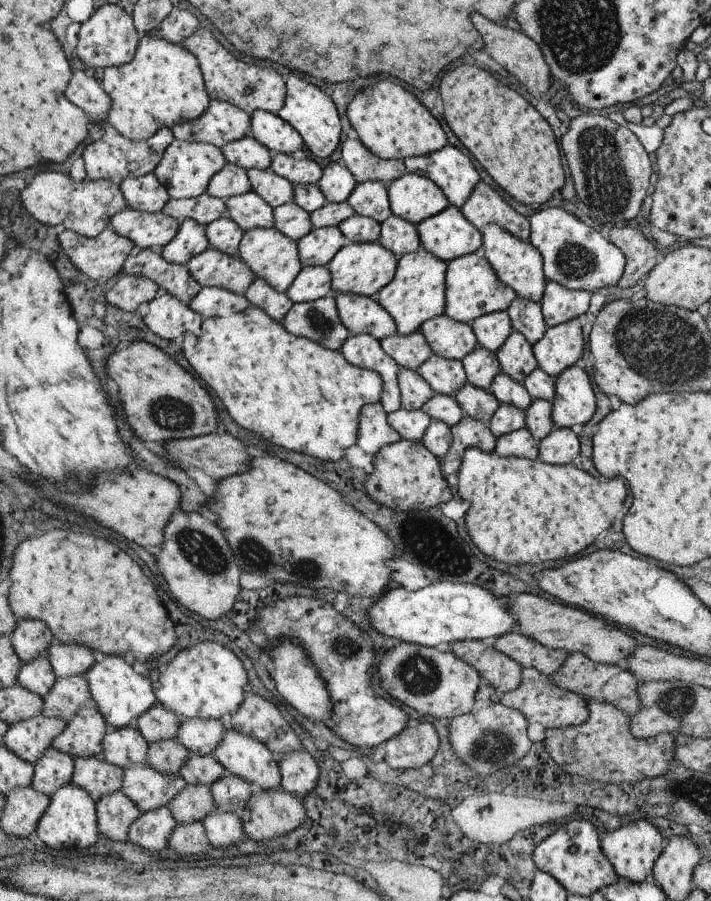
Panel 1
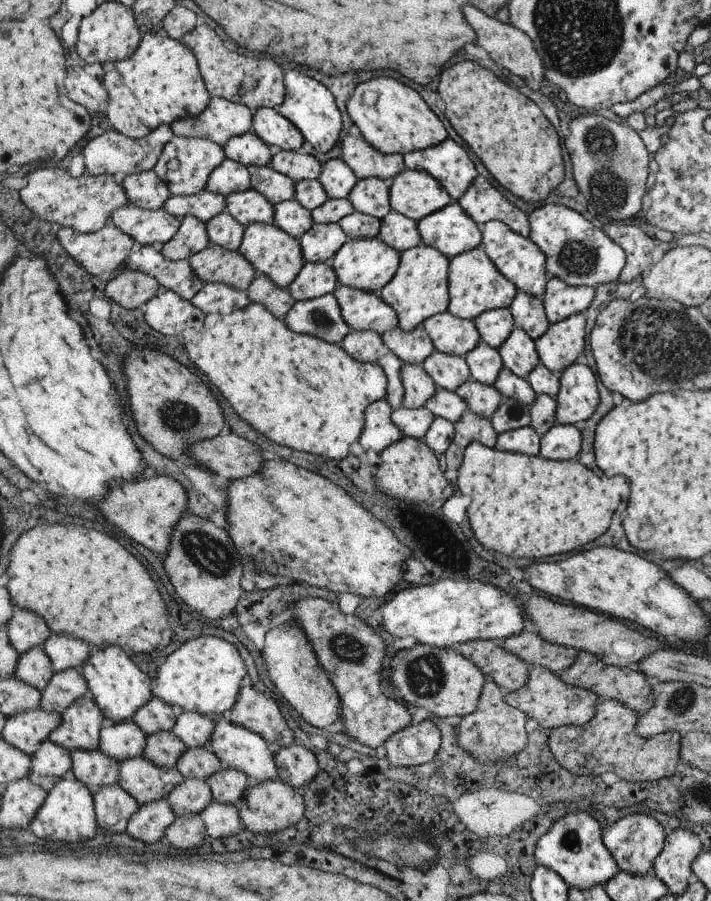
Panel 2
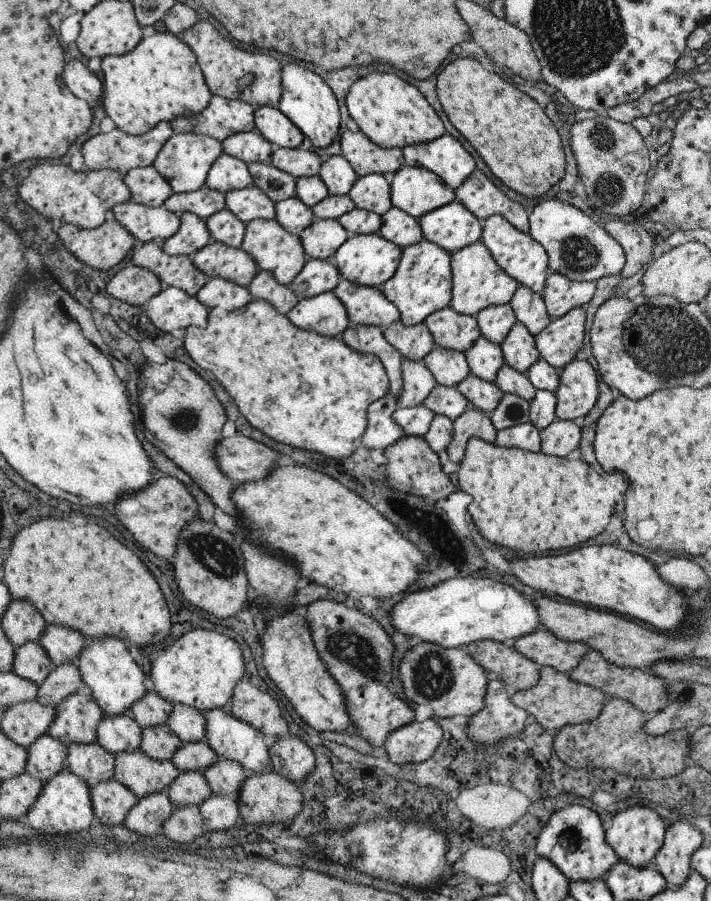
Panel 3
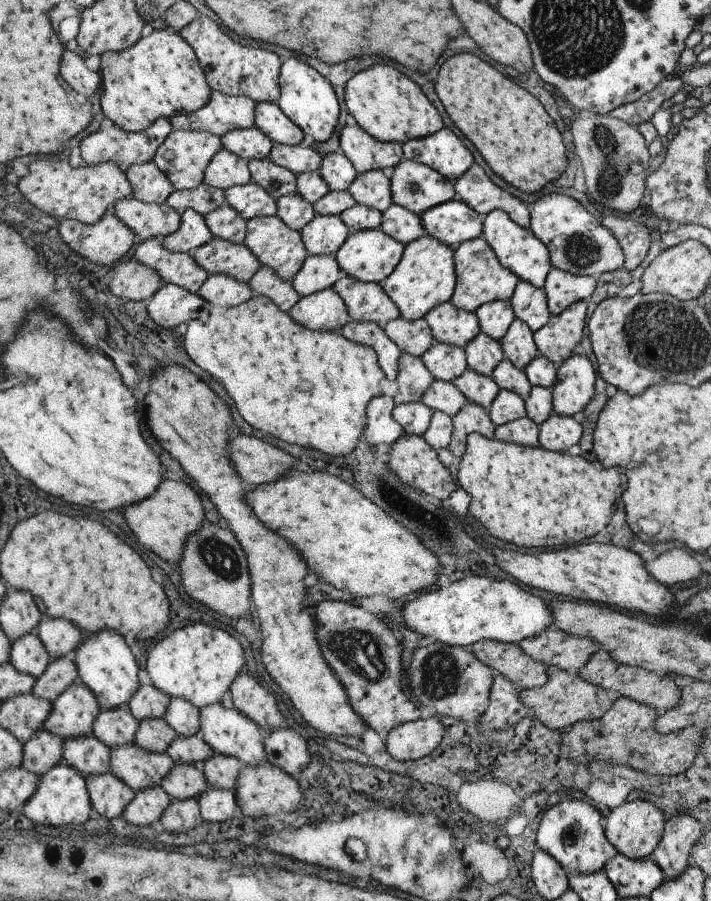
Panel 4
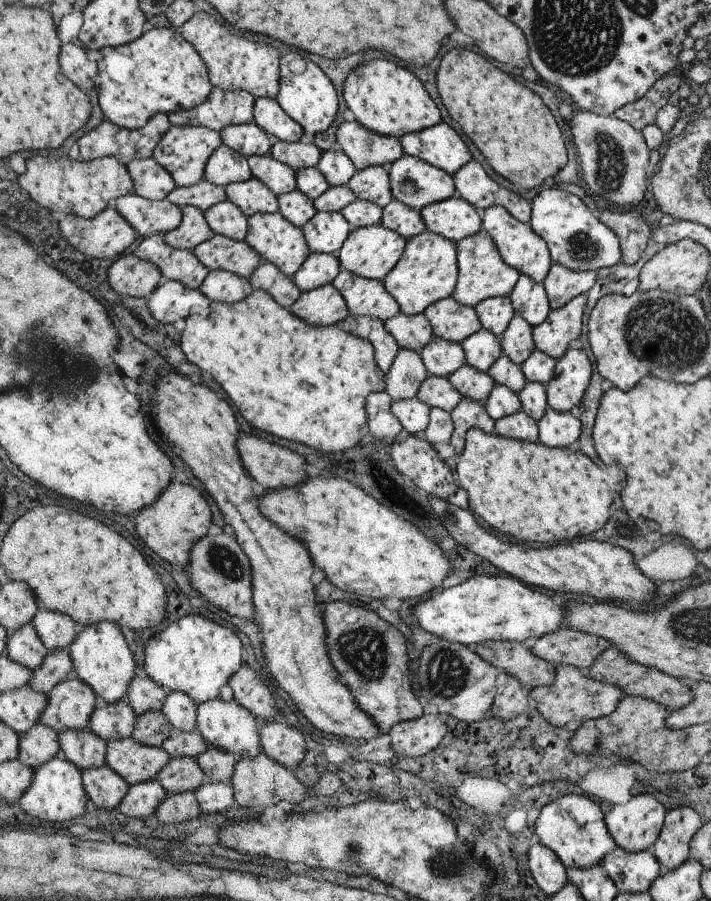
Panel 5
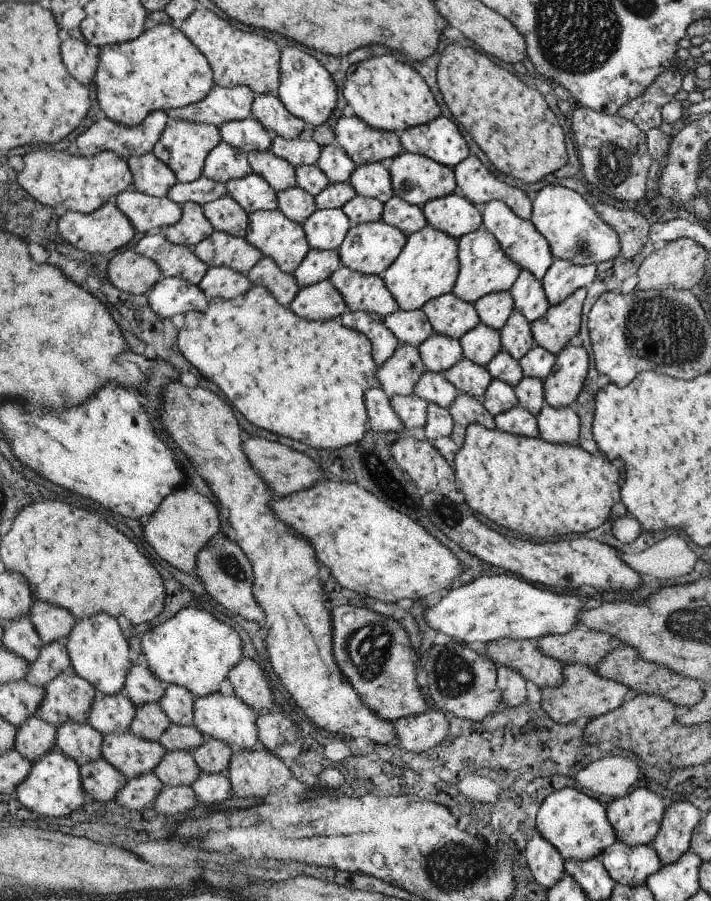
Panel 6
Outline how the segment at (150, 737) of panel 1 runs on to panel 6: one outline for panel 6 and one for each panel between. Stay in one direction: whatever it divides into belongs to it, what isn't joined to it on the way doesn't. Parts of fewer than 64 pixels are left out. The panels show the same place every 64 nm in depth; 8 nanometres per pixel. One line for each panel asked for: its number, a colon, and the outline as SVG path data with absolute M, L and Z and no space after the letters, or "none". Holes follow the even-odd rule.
2: M153 696L147 704L137 708L137 712L129 720L135 722L149 736L155 732L171 732L171 728L175 726L175 718L177 718L175 712L177 708Z
3: M147 692L147 696L139 698L131 708L129 708L129 716L141 726L161 726L163 722L167 724L169 716L173 712L173 704L169 700L165 700L163 696L159 696L157 692Z
4: M143 684L133 696L131 700L125 704L125 708L137 718L137 722L141 720L151 720L151 718L163 718L169 706L169 696L161 690L157 690L155 686Z
5: M135 676L125 694L125 702L135 710L137 716L145 712L159 712L163 708L165 698L167 690L149 676Z
6: M137 660L135 668L129 668L129 674L125 678L125 686L121 692L135 704L157 704L165 694L165 684L155 678L155 674L143 664L143 660Z

